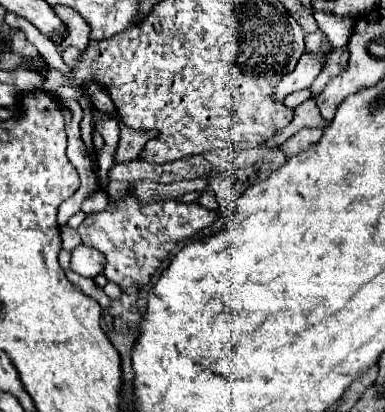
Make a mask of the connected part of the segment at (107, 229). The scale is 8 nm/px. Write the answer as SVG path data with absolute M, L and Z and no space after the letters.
M124 194L120 196L120 200L110 198L108 206L102 212L88 214L78 232L84 244L96 248L106 256L104 276L122 286L122 290L128 290L134 284L138 284L140 288L146 286L160 262L178 242L192 238L198 230L212 226L212 222L218 218L220 214L206 210L198 201L194 204L184 204L178 200L142 204L136 198L126 198Z

